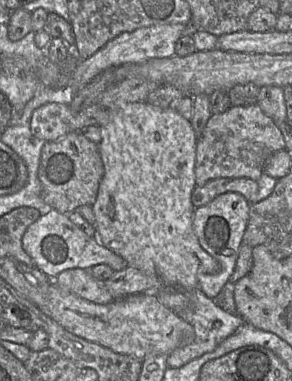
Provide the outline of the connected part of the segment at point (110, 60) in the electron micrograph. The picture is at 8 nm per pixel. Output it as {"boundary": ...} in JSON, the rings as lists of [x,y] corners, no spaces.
{"boundary":[[[179,23],[153,25],[118,35],[92,56],[79,61],[73,69],[70,84],[63,89],[61,93],[62,100],[70,104],[71,98],[77,90],[87,85],[92,79],[107,69],[116,68],[123,64],[139,64],[152,58],[171,57],[175,55],[174,46],[177,39],[182,37],[182,34],[187,27],[188,25]]]}

